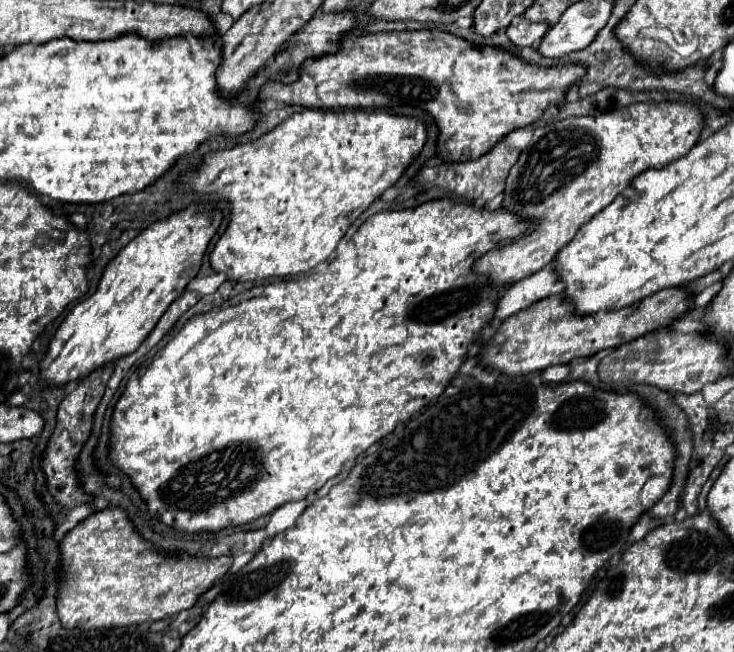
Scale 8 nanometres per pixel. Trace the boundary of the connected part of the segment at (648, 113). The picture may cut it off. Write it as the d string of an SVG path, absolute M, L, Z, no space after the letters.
M634 103L620 107L610 113L588 115L588 117L568 117L562 121L546 123L544 127L534 129L534 137L528 147L520 153L516 165L510 169L502 209L518 211L518 217L530 221L530 231L526 231L516 241L496 247L476 259L472 271L486 275L494 285L512 285L542 267L546 267L554 255L564 247L576 231L588 223L598 211L614 201L616 195L630 195L630 181L646 169L666 167L672 161L686 155L702 131L702 115L696 107L684 103Z

